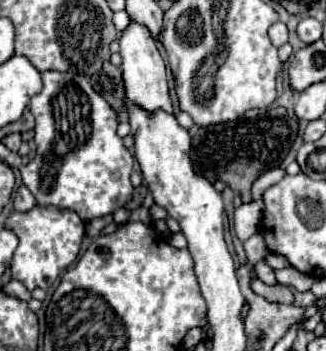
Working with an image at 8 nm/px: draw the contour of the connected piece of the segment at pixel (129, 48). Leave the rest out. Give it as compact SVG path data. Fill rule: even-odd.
M130 20L128 28L120 36L120 56L122 56L120 70L122 70L128 100L142 106L144 110L150 110L150 112L154 108L162 108L166 112L172 112L172 102L168 96L166 64L158 52L154 38L150 36L150 30L144 24L136 24Z

